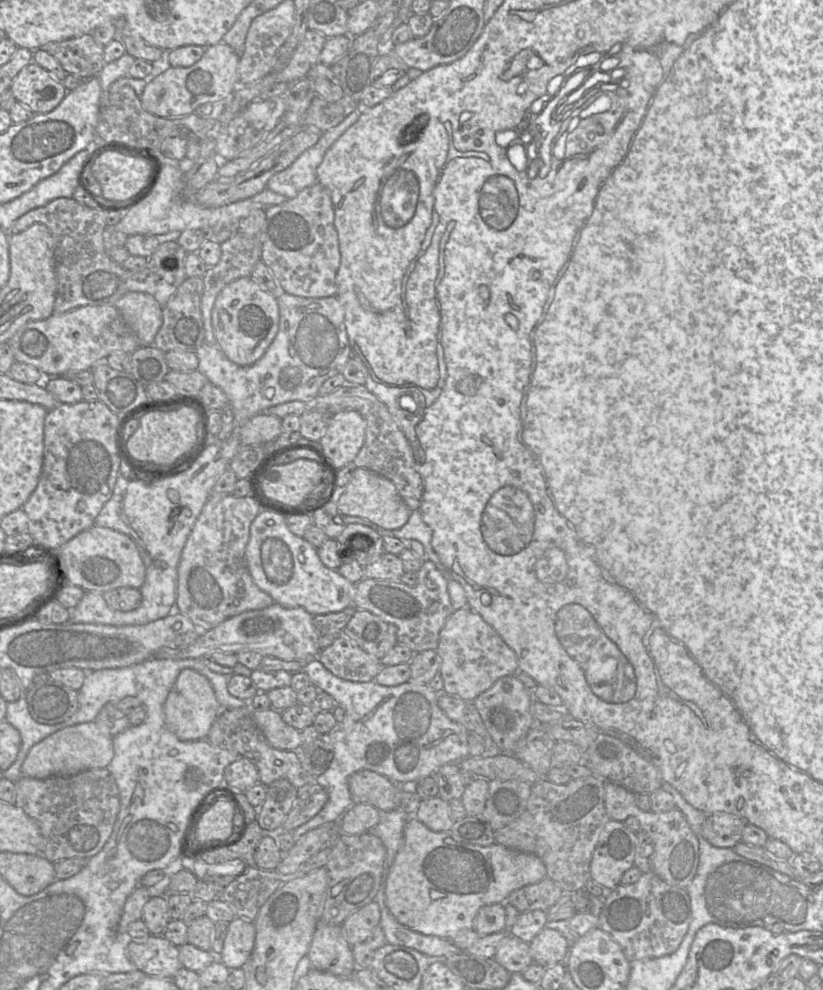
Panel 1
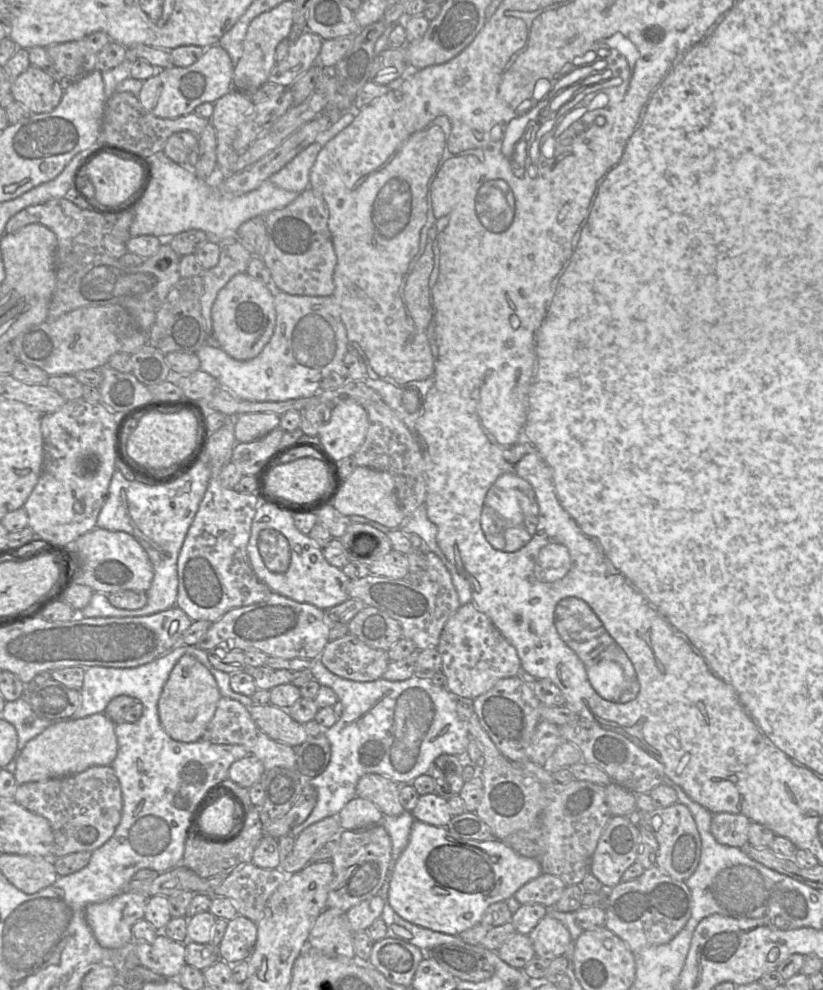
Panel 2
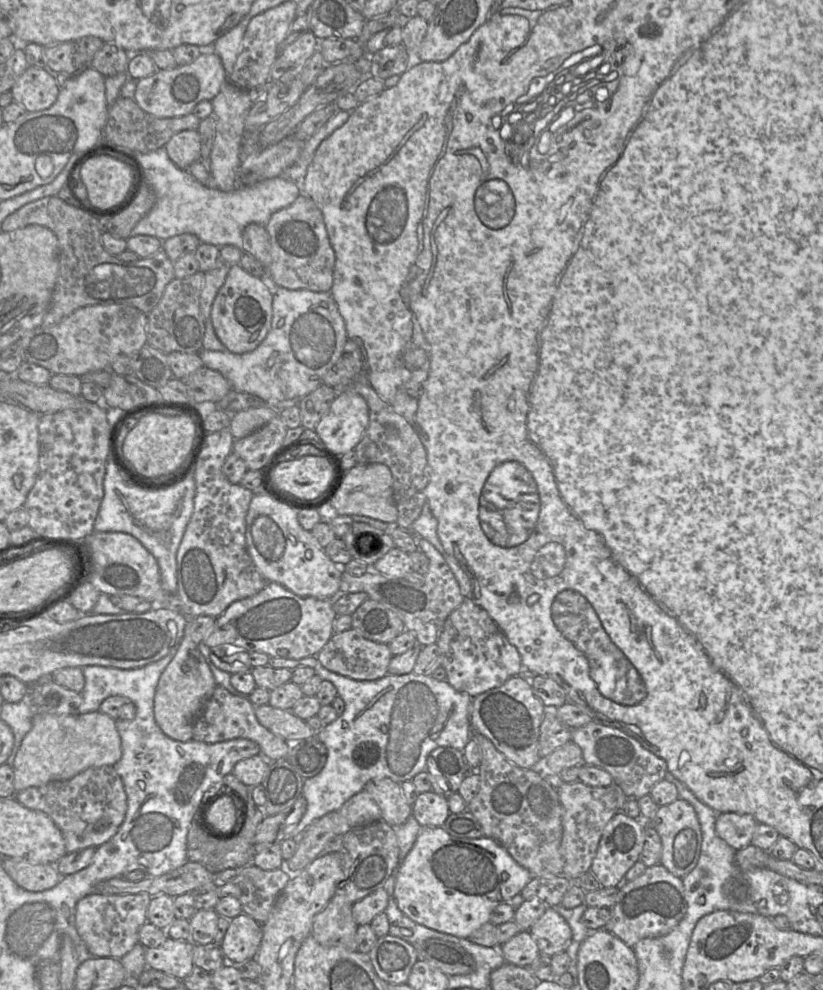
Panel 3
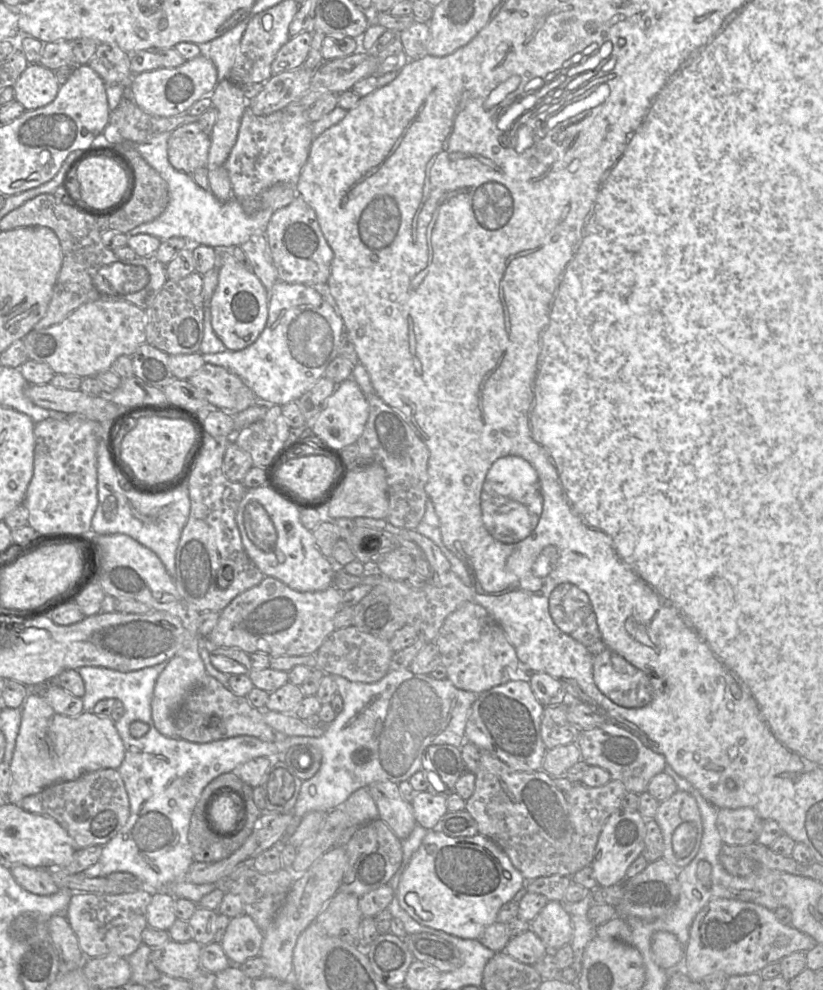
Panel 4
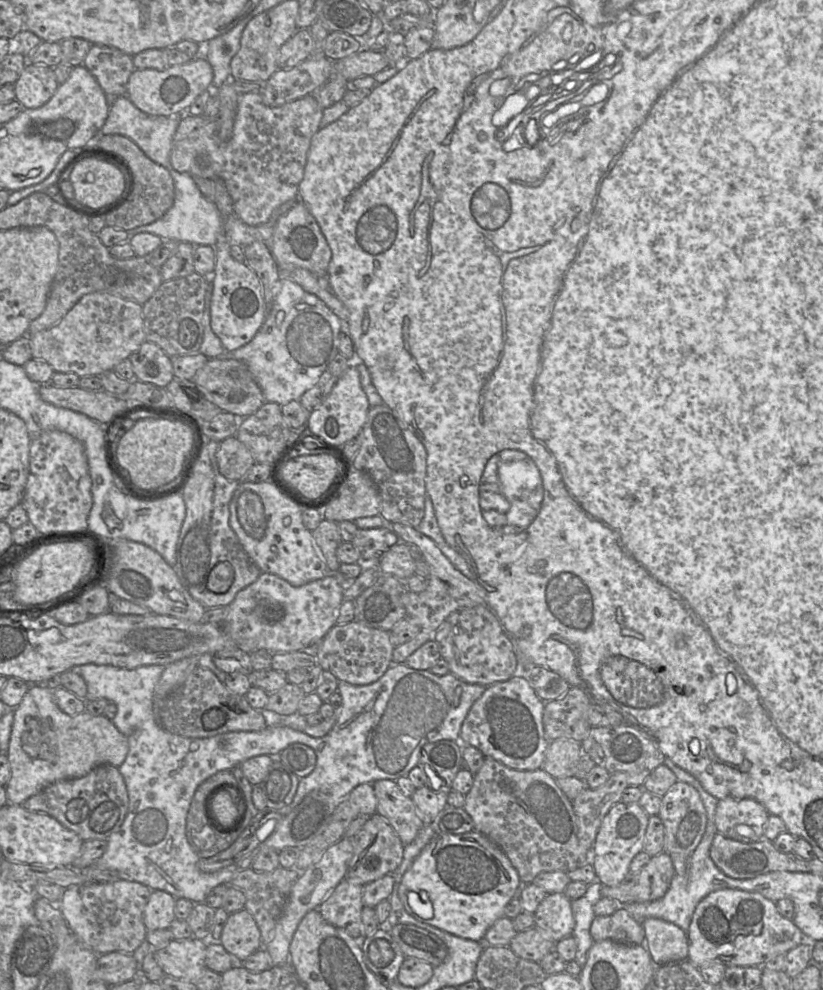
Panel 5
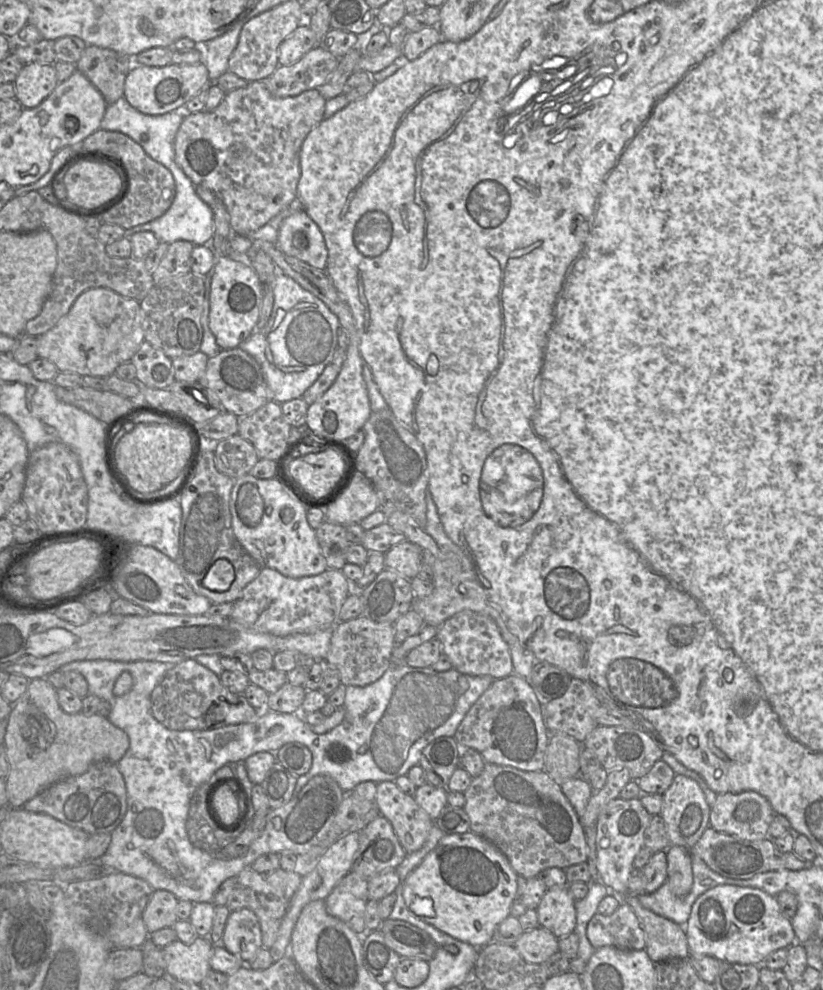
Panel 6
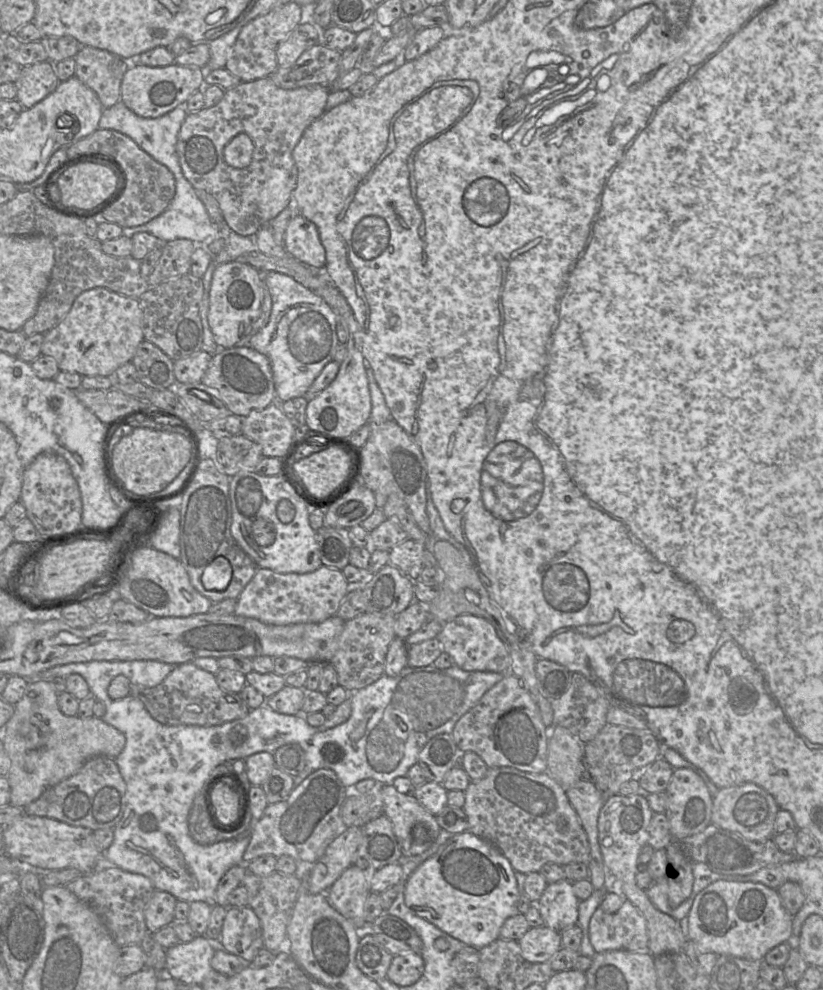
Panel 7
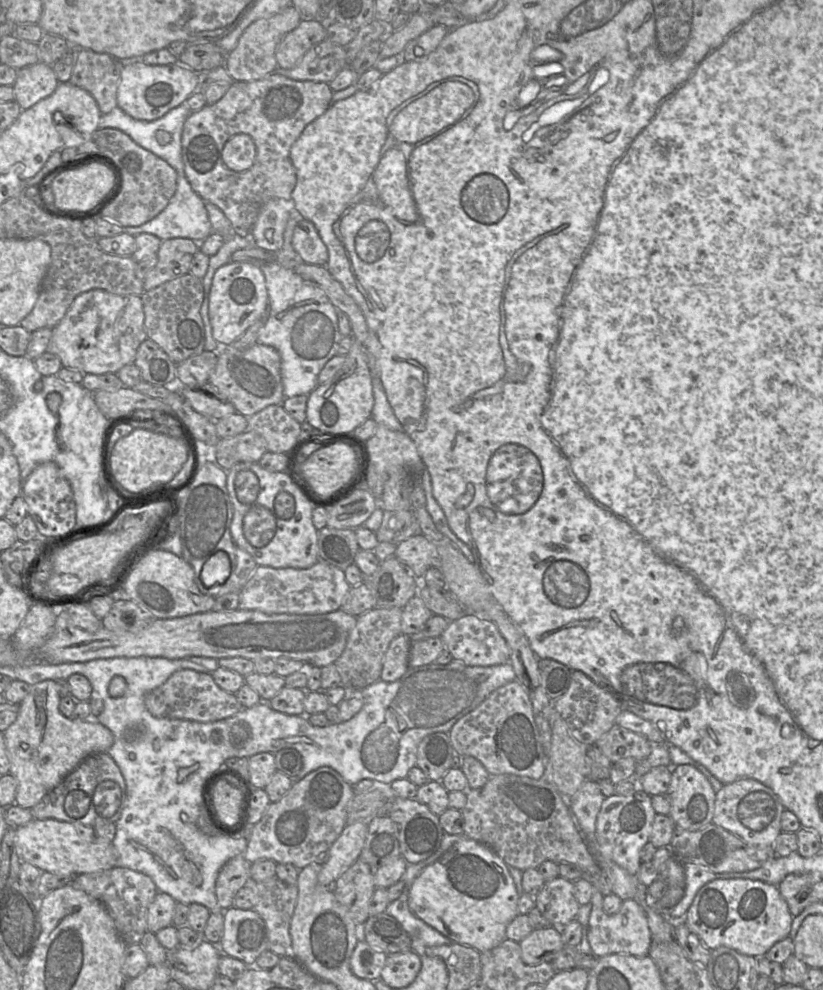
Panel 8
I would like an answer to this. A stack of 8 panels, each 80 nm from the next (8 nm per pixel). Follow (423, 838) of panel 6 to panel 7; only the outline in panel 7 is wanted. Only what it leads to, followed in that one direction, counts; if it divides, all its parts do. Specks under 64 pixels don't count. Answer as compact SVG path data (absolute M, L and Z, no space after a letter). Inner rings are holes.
M392 784L381 785L384 815L393 825L403 859L427 851L437 840L441 828L415 796L404 795Z

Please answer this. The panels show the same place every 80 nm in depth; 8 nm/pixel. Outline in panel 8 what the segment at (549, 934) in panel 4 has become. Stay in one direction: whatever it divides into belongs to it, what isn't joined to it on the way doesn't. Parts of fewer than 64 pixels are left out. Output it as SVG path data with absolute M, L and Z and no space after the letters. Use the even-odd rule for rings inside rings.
M560 876L546 881L535 894L535 906L551 926L562 928L577 917L580 904L574 895L574 883Z

